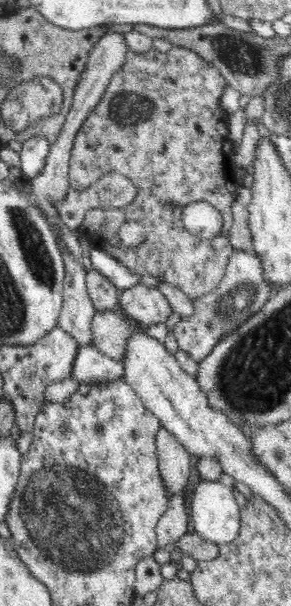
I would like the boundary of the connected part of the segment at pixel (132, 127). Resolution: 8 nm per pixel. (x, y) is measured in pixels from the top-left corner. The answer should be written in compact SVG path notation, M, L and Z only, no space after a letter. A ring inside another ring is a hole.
M173 47L167 53L161 53L152 48L142 55L127 51L124 63L111 77L104 96L79 130L67 170L68 182L76 189L107 174L121 174L134 186L135 199L129 204L106 209L91 208L81 218L79 229L84 232L87 246L105 251L133 272L150 272L159 280L182 289L191 300L216 290L233 252L228 240L229 227L233 222L232 207L241 183L235 178L234 145L227 129L229 114L223 110L220 101L226 87L222 74L190 50ZM199 199L213 204L222 213L224 226L217 238L204 240L185 231L180 220L180 208ZM168 200L173 203L173 208L164 206ZM124 218L143 224L148 240L140 249L125 249L117 242L115 231Z

